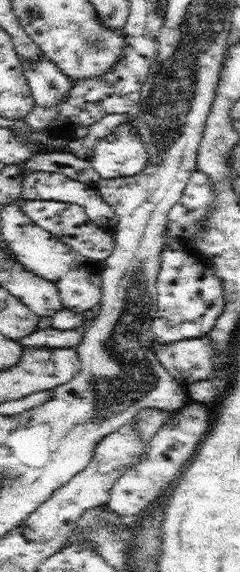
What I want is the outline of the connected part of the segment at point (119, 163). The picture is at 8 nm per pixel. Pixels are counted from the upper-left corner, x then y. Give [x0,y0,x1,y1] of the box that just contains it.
[90,121,148,179]

